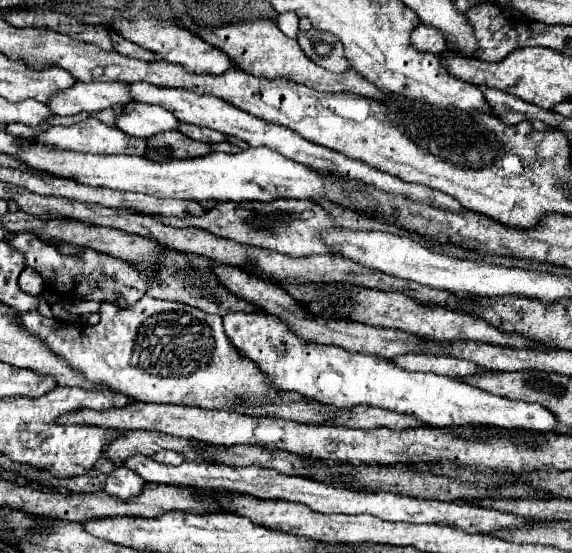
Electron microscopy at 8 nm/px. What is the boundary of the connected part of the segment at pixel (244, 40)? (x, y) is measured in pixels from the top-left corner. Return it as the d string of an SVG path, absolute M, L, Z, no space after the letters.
M259 19L259 21L249 21L249 23L239 23L239 25L227 25L227 27L219 27L219 29L197 29L193 25L193 31L207 41L209 45L225 51L241 71L249 71L251 75L261 75L267 79L275 79L275 77L287 77L295 83L307 85L315 91L325 91L325 93L355 93L355 95L363 95L363 97L375 97L375 99L385 99L385 93L381 93L381 89L377 89L373 83L369 83L367 79L363 79L361 75L357 75L355 71L345 71L345 73L331 73L325 71L323 67L315 65L299 47L299 43L295 39L289 39L287 35L281 33L281 29L267 19Z

